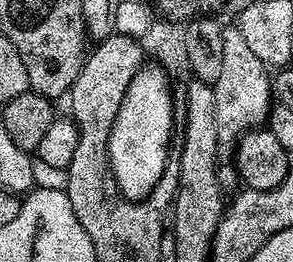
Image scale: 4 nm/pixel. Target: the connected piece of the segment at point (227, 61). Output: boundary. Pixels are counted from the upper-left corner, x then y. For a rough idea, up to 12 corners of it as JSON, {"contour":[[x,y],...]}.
{"contour":[[222,33],[212,87],[217,144],[259,128],[274,106],[269,68]]}

